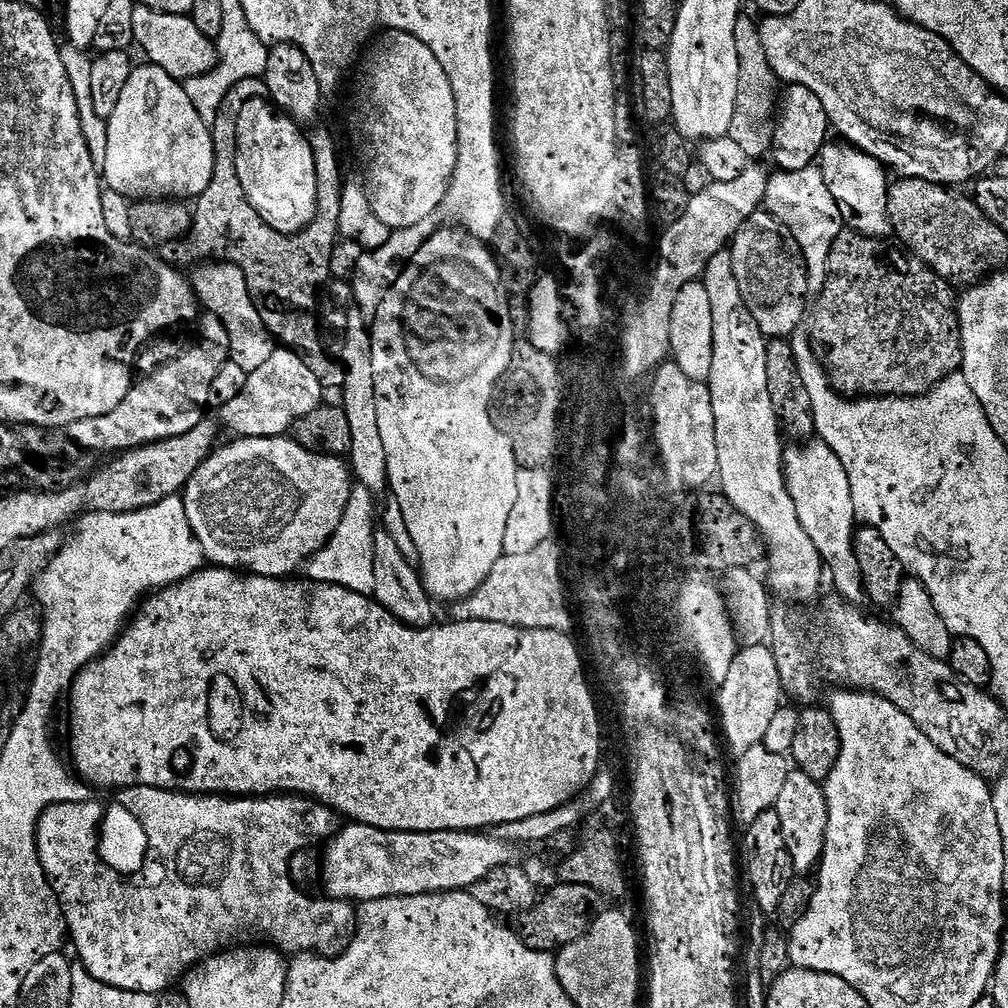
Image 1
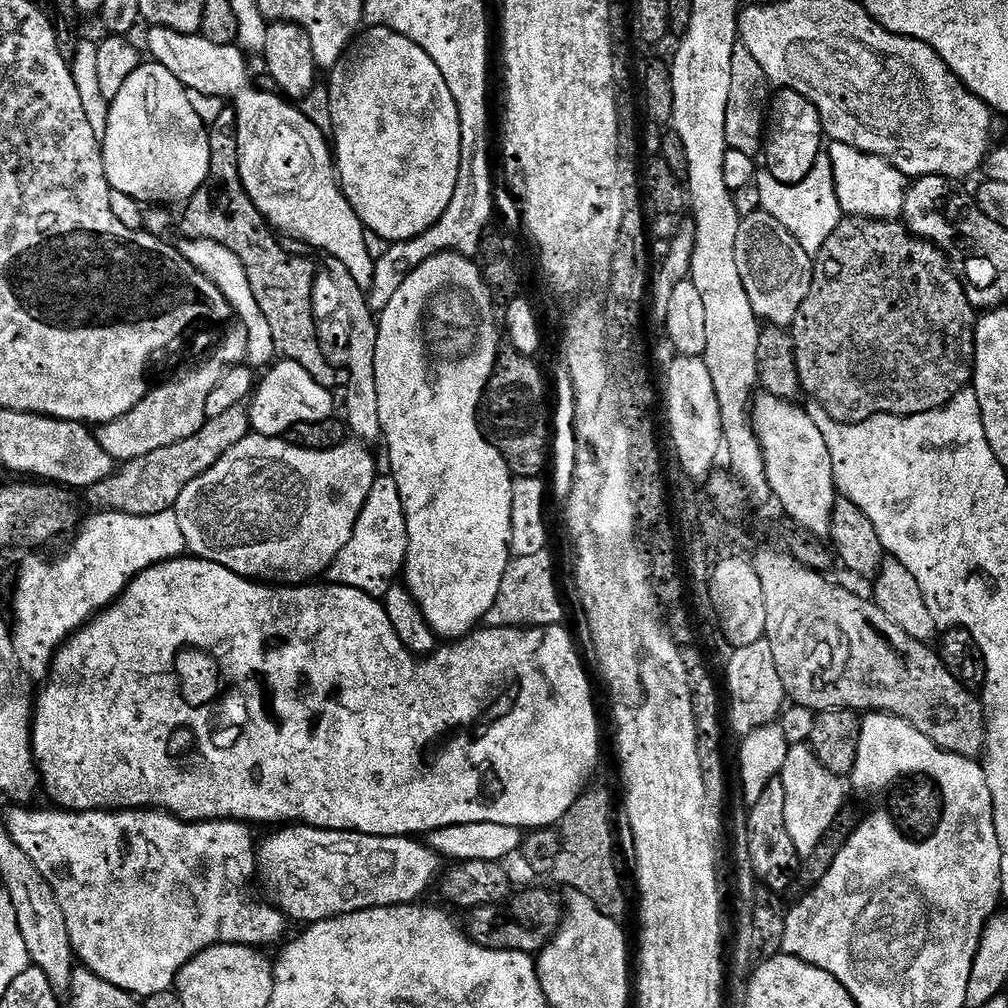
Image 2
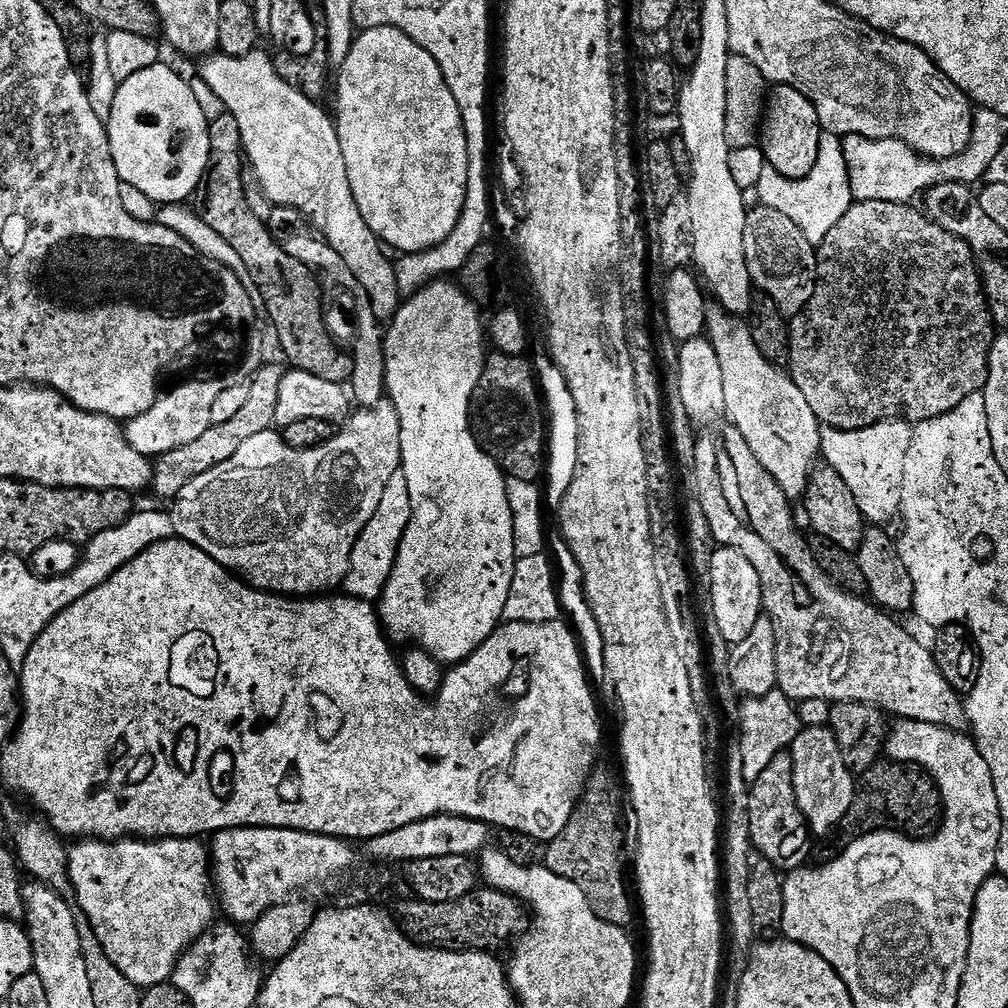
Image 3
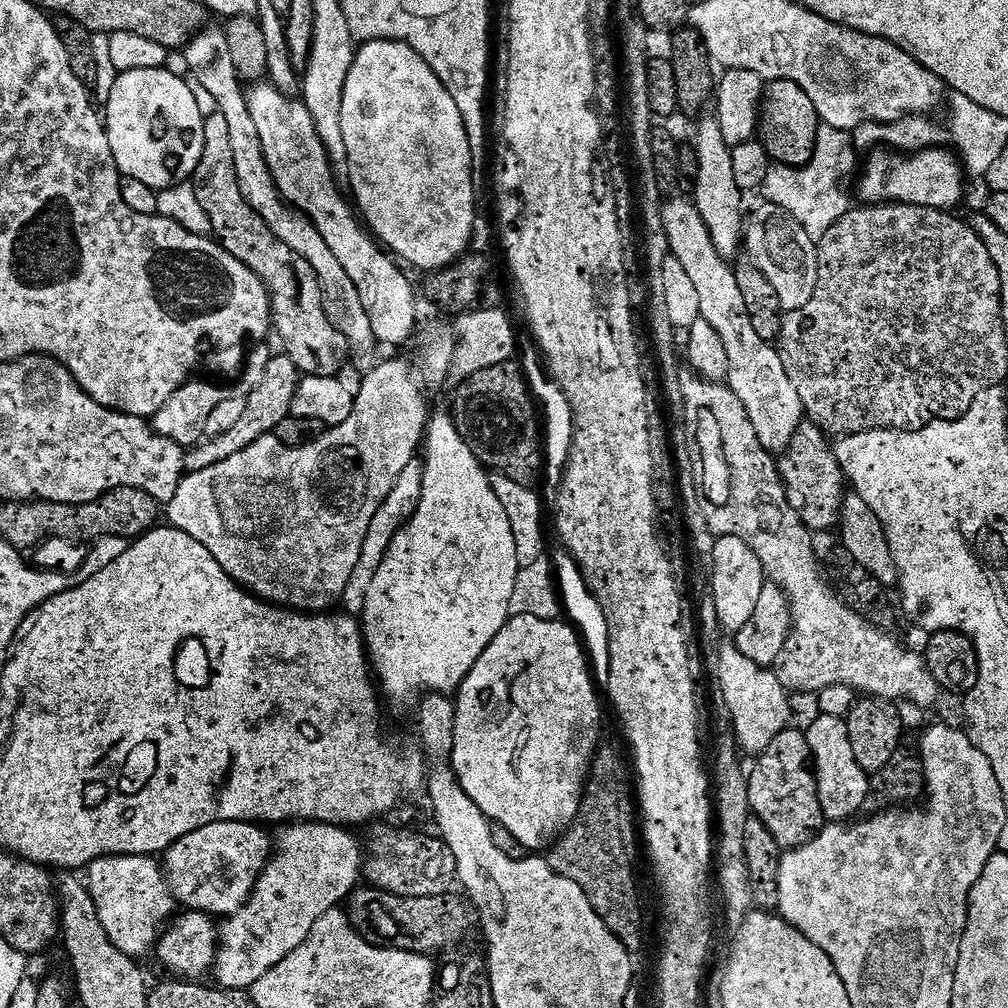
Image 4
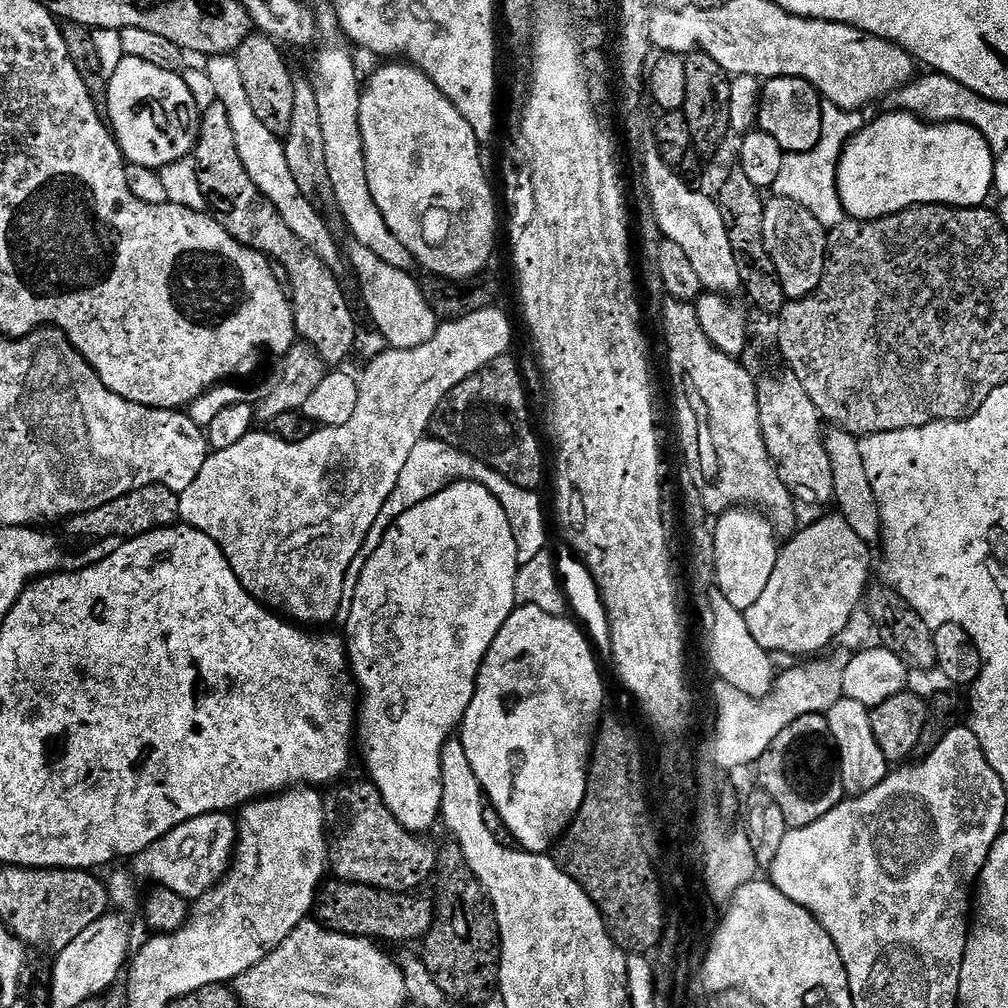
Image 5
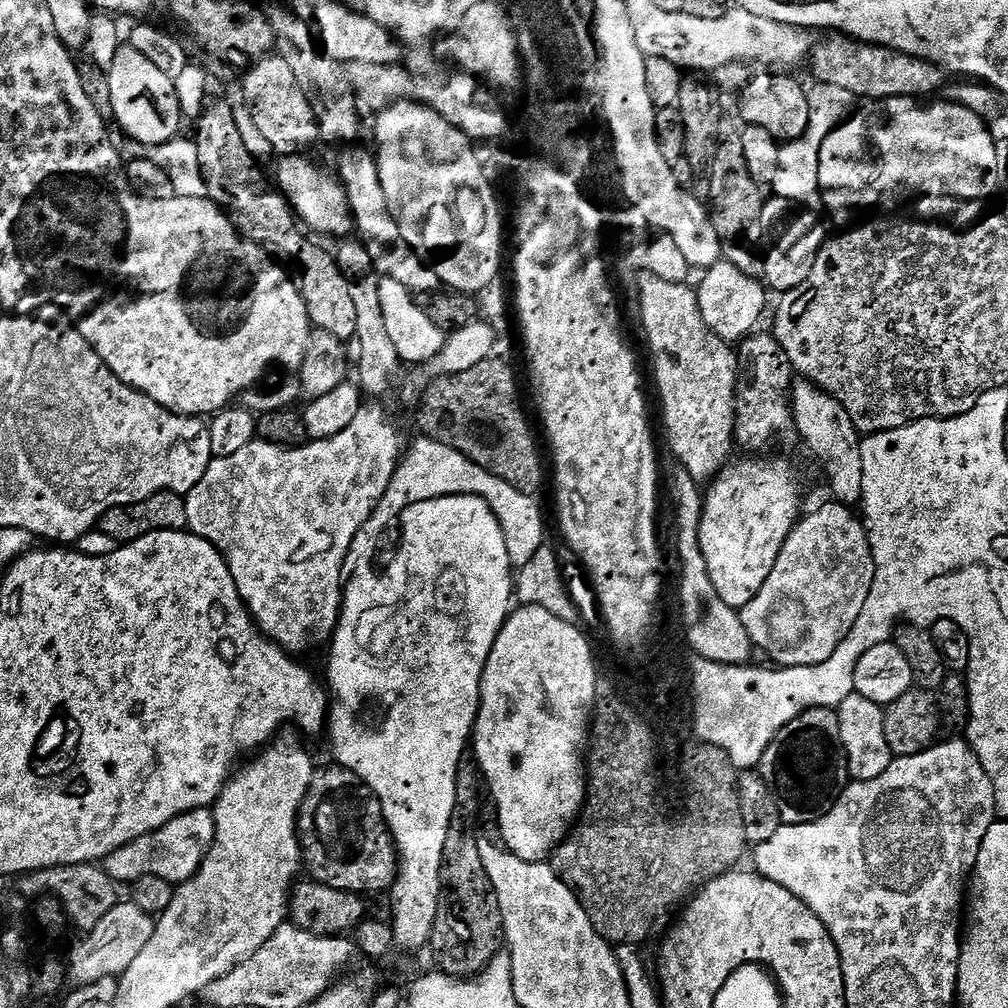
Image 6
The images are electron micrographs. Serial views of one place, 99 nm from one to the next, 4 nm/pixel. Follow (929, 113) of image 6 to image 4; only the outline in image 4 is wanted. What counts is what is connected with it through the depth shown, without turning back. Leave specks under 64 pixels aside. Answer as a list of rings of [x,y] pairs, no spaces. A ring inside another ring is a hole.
[[[925,146],[911,154],[897,154],[892,150],[876,150],[872,154],[860,176],[860,200],[865,205],[897,202],[952,210],[964,196],[966,173],[961,157],[955,151]]]

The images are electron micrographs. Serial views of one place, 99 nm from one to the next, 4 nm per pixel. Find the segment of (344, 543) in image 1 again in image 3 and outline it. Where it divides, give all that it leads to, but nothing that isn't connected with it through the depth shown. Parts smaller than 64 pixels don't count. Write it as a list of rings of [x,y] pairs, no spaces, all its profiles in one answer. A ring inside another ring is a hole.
[[[398,471],[394,474],[394,478],[390,478],[390,486],[386,486],[386,494],[382,494],[378,510],[374,510],[374,518],[366,522],[366,530],[362,530],[362,534],[356,540],[346,577],[346,588],[351,595],[363,600],[379,601],[386,582],[394,570],[396,551],[406,534],[406,526],[412,517],[413,507],[414,502],[410,498],[406,478],[403,471]]]

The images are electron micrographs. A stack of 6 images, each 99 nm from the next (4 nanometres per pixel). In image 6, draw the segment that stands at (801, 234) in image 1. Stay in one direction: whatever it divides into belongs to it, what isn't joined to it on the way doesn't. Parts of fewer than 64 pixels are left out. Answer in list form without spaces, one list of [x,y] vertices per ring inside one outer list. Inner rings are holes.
[[[819,82],[813,85],[808,88],[810,126],[806,126],[806,134],[802,134],[802,138],[787,141],[781,147],[778,154],[778,175],[770,188],[771,191],[776,191],[773,193],[779,199],[788,200],[792,205],[809,212],[819,213],[824,208],[824,193],[818,178],[822,142],[826,142],[831,132],[857,111],[858,97],[850,94],[850,90],[842,90],[842,86],[830,86]]]

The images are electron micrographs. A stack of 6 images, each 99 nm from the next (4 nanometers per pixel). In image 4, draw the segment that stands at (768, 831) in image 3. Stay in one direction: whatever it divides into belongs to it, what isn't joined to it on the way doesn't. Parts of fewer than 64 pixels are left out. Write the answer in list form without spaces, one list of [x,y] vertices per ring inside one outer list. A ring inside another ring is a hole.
[[[796,726],[784,728],[754,762],[756,765],[748,772],[748,789],[755,817],[767,825],[781,849],[791,850],[807,844],[826,824],[807,731],[799,732]]]

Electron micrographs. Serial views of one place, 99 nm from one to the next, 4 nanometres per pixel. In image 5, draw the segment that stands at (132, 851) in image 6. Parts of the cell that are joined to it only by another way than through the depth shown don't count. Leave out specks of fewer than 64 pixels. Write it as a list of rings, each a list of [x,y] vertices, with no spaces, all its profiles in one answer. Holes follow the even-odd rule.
[[[207,812],[175,827],[170,834],[140,851],[131,859],[130,868],[137,879],[152,880],[157,887],[172,890],[184,900],[195,902],[219,884],[231,868],[237,835],[238,824],[231,815]]]

